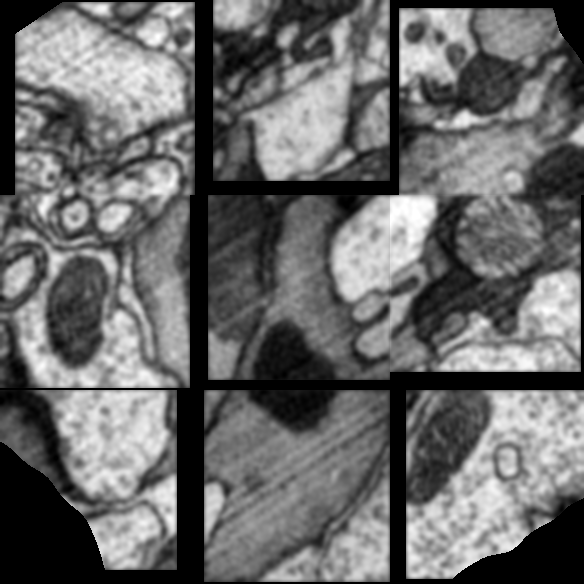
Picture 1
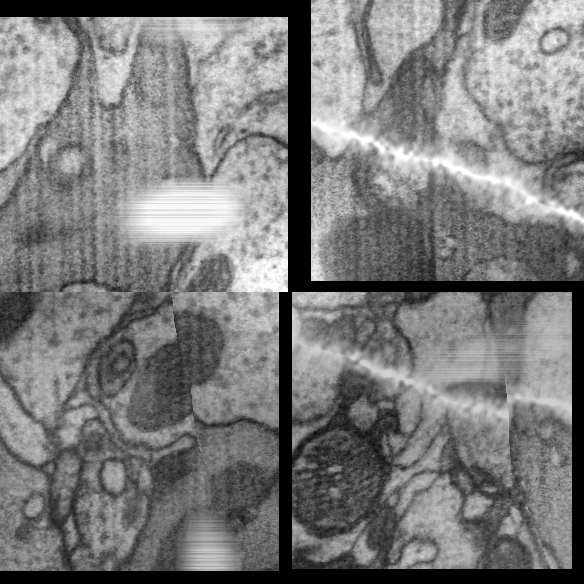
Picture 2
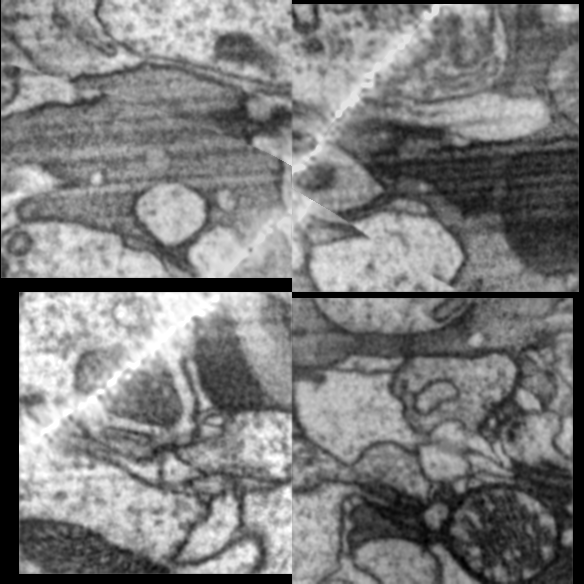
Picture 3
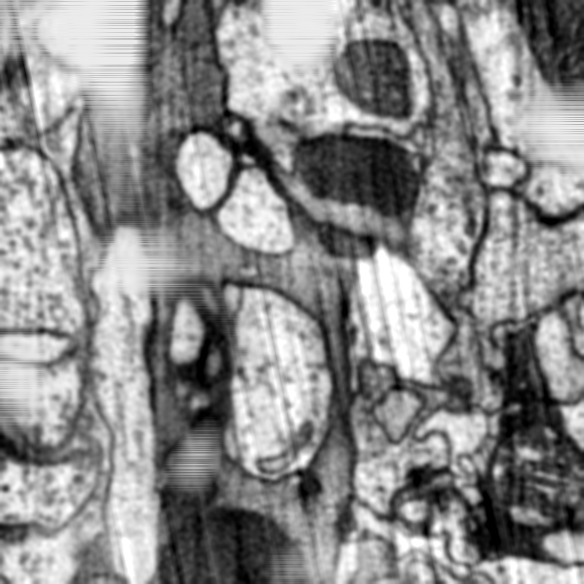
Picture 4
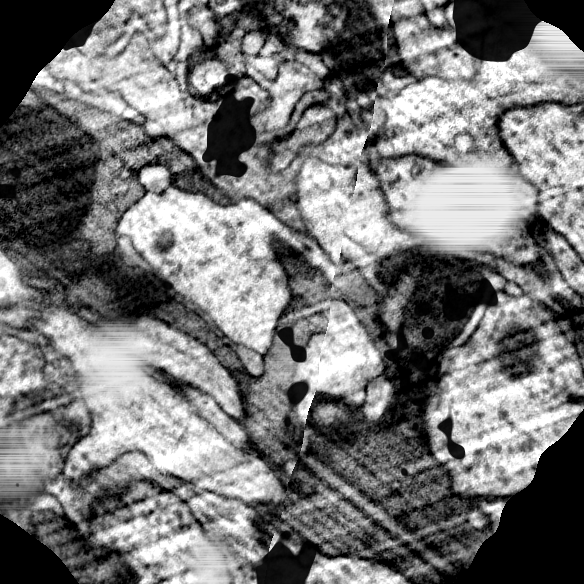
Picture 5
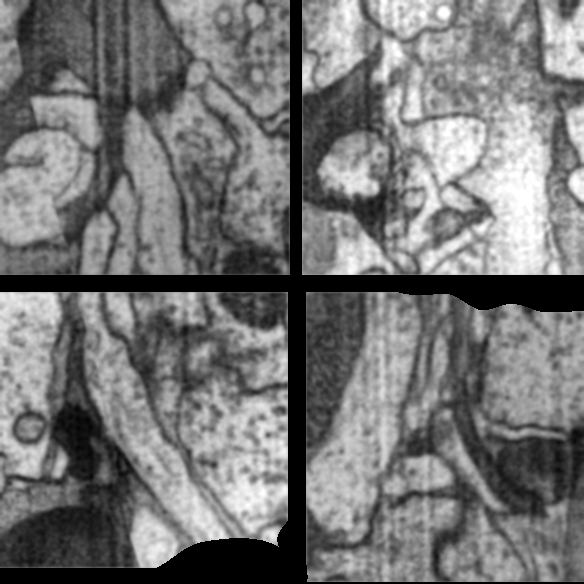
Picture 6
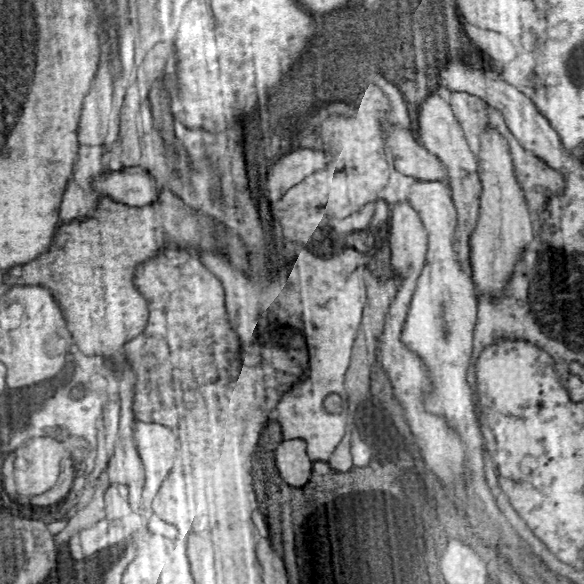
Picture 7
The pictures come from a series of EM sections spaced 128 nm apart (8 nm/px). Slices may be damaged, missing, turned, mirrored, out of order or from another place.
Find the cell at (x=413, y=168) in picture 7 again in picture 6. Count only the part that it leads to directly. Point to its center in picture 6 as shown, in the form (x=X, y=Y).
(x=81, y=115)

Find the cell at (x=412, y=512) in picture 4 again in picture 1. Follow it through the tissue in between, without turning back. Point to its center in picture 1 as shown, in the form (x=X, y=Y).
(x=417, y=95)

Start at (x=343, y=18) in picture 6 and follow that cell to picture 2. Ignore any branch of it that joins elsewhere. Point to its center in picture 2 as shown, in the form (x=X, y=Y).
(x=305, y=388)

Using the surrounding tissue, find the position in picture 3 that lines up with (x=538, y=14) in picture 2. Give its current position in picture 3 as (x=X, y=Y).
(x=292, y=56)

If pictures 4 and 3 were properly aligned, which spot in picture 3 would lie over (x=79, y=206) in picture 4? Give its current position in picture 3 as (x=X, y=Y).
(x=172, y=71)

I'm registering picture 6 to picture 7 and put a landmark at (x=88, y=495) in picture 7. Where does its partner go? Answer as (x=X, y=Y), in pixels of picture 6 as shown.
(x=402, y=184)

